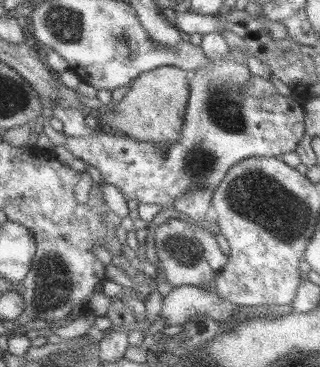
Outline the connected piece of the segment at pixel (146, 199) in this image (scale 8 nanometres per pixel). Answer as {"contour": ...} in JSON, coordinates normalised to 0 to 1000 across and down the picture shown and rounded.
{"contour":[[[681,87],[628,95],[619,120],[650,177],[591,199],[594,248],[575,297],[569,351],[556,362],[556,384],[538,392],[441,390],[384,368],[303,351],[269,373],[200,371],[200,403],[231,431],[250,433],[275,455],[300,458],[319,499],[344,501],[375,518],[391,548],[425,545],[428,556],[488,556],[506,572],[525,572],[550,540],[606,518],[650,512],[666,518],[709,463],[778,428],[872,431],[888,417],[922,409],[950,360],[944,275],[922,278],[903,262],[872,256],[838,264],[794,264],[763,248],[784,202],[763,172],[738,172],[719,150],[700,104]]]}

